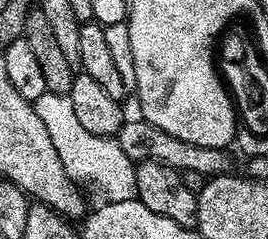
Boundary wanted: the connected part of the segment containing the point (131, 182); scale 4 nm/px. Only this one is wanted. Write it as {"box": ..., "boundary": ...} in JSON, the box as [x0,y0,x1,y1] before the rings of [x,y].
{"box":[32,92,137,201],"boundary":[[[46,92],[32,104],[36,115],[40,115],[44,122],[44,128],[52,139],[52,147],[56,147],[56,155],[60,157],[60,163],[64,163],[64,171],[71,181],[99,189],[106,201],[132,201],[137,198],[135,162],[130,161],[124,151],[120,151],[114,137],[101,137],[87,131],[76,120],[72,99],[67,94]]]}

